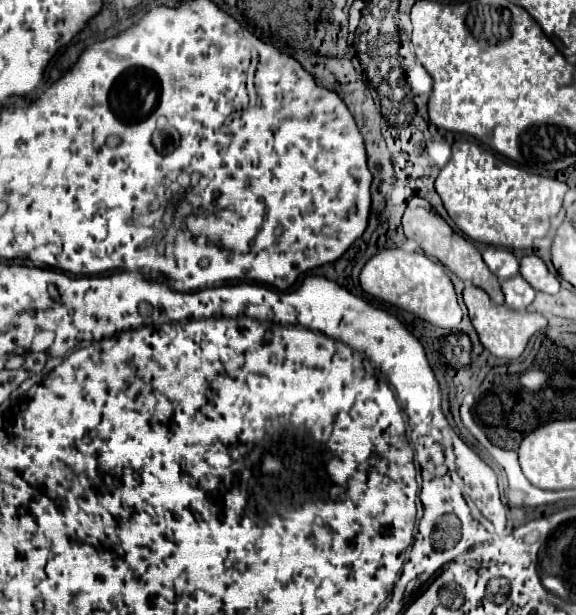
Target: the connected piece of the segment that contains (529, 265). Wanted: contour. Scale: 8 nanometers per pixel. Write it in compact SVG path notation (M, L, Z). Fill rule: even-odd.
M526 255L520 261L520 275L536 289L548 295L556 295L560 289L560 281L548 271L544 261L536 255Z

